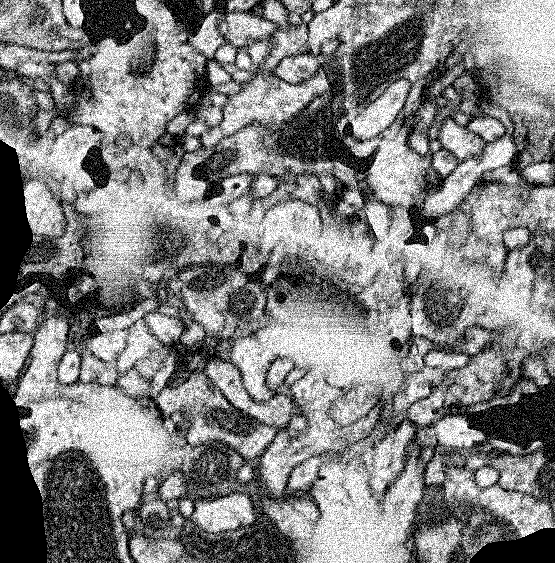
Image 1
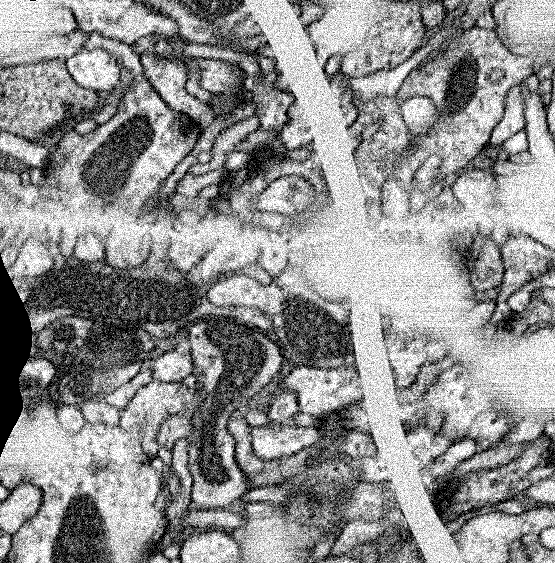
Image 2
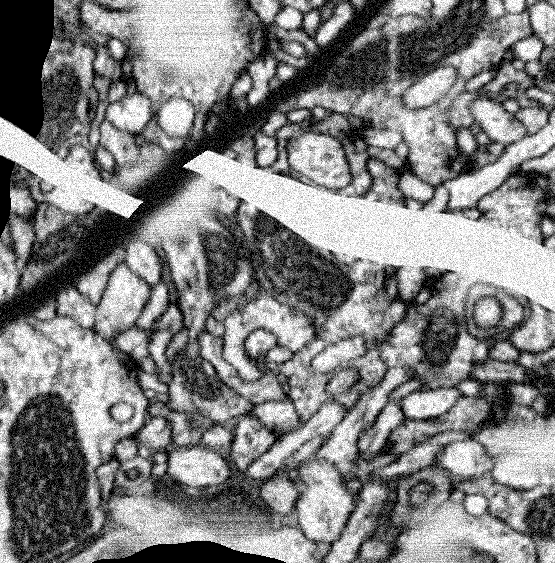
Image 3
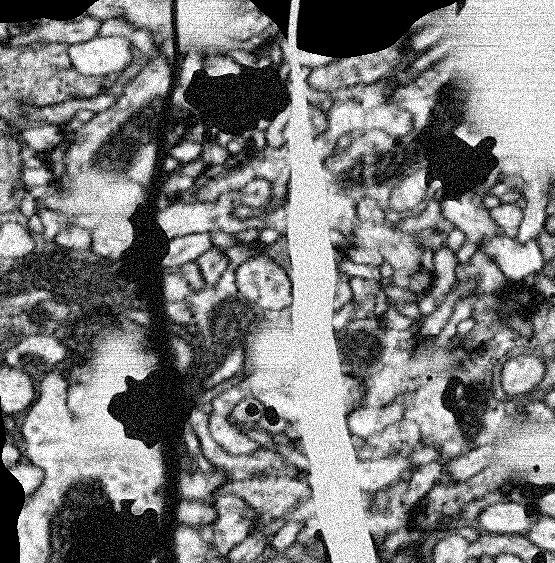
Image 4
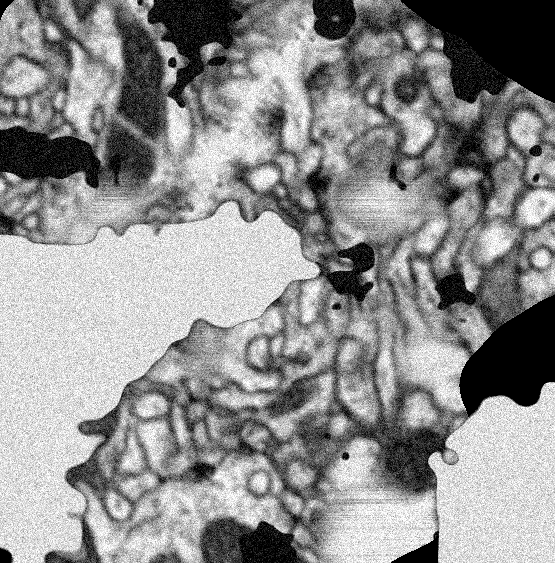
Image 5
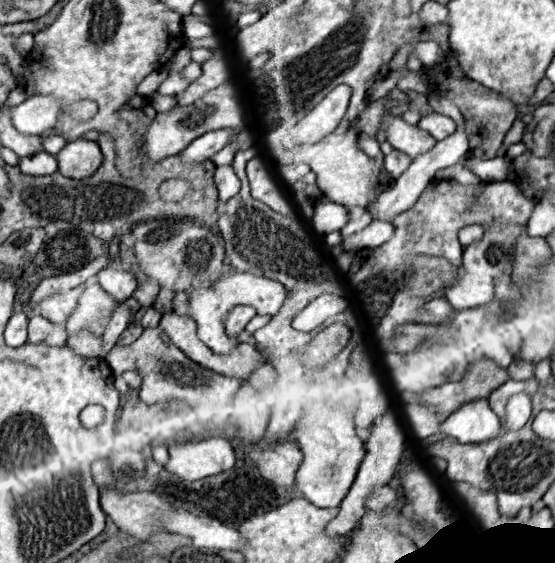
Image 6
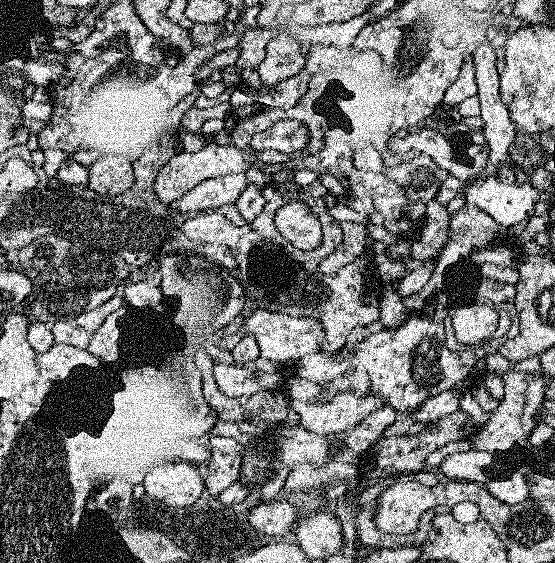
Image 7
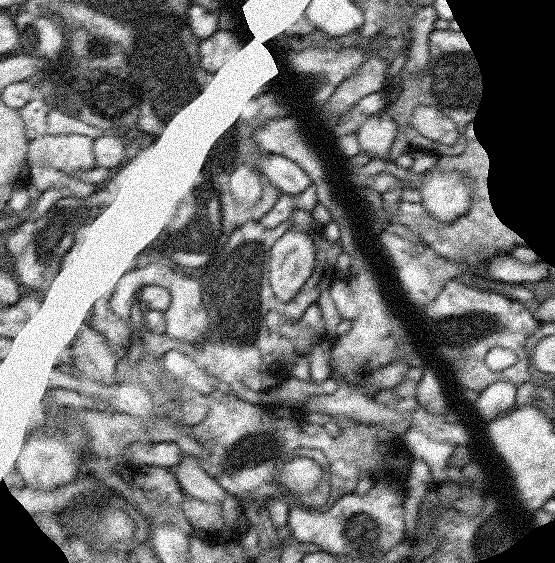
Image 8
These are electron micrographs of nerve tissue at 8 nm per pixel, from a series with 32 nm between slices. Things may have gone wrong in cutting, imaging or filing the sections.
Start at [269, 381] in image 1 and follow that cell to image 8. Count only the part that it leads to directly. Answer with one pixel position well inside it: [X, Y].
[155, 298]

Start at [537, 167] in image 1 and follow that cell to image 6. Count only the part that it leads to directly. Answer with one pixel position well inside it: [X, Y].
[489, 171]

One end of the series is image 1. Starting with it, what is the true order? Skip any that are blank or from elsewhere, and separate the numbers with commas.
1, 6, 5, 3, 8, 4, 7, 2

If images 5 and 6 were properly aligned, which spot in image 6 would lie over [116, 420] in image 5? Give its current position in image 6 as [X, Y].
[82, 268]

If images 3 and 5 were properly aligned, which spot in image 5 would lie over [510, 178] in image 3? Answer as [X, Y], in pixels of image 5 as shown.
[309, 93]

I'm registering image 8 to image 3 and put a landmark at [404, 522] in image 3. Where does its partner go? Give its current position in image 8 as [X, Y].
[88, 531]

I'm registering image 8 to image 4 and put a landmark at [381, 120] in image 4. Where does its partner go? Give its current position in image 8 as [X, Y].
[410, 281]

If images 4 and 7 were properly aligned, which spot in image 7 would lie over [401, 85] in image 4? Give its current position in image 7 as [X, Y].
[370, 24]

